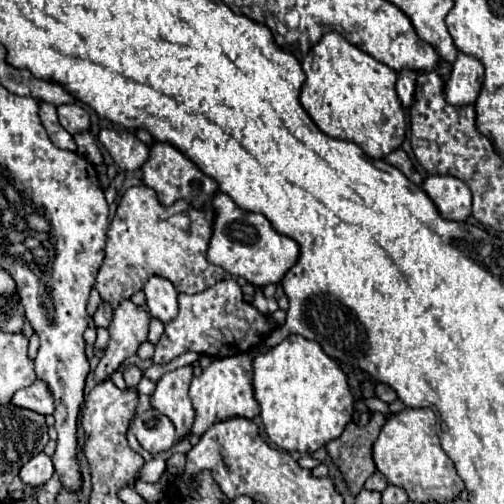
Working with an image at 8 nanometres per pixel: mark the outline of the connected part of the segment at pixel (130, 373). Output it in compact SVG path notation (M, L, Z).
M128 366L124 370L124 380L126 380L128 388L136 388L136 384L140 382L140 378L142 378L142 370L138 366Z

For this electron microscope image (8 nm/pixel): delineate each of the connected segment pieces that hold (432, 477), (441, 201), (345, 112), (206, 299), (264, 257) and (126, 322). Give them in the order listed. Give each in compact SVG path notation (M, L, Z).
M404 408L388 416L378 434L378 440L372 446L372 458L376 470L384 474L388 484L404 488L410 502L446 502L454 500L464 490L462 478L440 446L436 416L430 408Z
M428 176L422 182L424 192L432 198L442 218L464 222L472 212L470 188L454 176Z
M332 30L310 48L302 62L302 70L306 80L302 84L300 104L324 134L350 140L372 158L384 158L400 148L406 116L396 96L396 72L392 68Z
M234 278L216 282L214 286L198 294L180 294L178 304L178 316L166 324L164 334L156 344L156 352L152 356L154 364L168 364L176 356L190 350L214 358L226 358L238 352L244 354L260 344L276 328L262 312L258 312L252 304L244 302L242 290Z
M218 192L212 200L212 208L216 220L212 224L212 240L208 242L208 260L232 276L246 278L254 286L278 284L298 260L298 244L292 238L278 234L262 214L238 208L228 194Z
M124 300L114 310L114 318L108 328L110 344L94 370L96 382L108 380L126 358L138 352L138 346L148 338L148 326L150 314L130 300Z

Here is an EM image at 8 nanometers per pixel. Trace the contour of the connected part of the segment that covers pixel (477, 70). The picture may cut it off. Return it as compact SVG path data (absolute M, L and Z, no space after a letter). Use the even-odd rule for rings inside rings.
M458 54L458 60L454 62L450 80L446 82L446 100L452 106L466 106L474 104L474 100L480 94L484 80L484 66L468 56L468 54Z

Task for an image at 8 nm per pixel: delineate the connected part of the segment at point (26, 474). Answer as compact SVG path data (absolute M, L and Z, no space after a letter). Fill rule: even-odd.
M44 452L36 454L20 470L20 480L28 486L42 486L44 482L50 480L50 476L52 476L52 460Z

